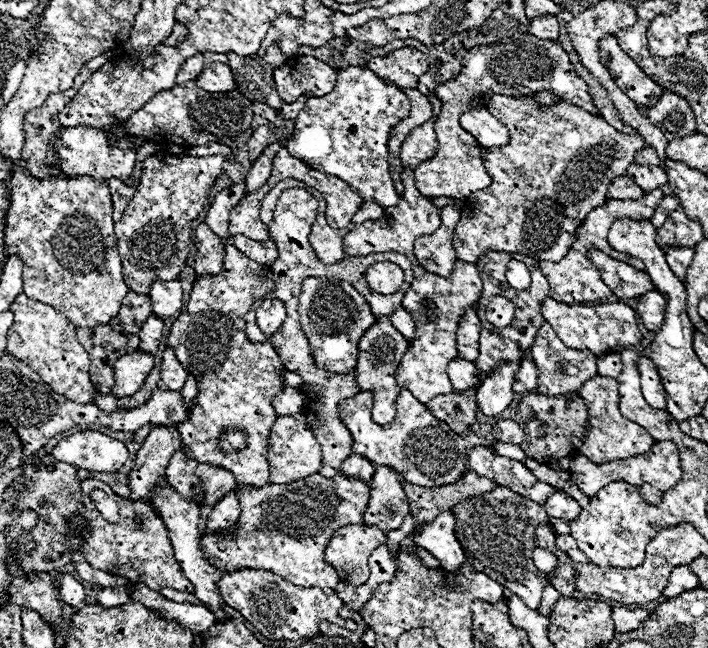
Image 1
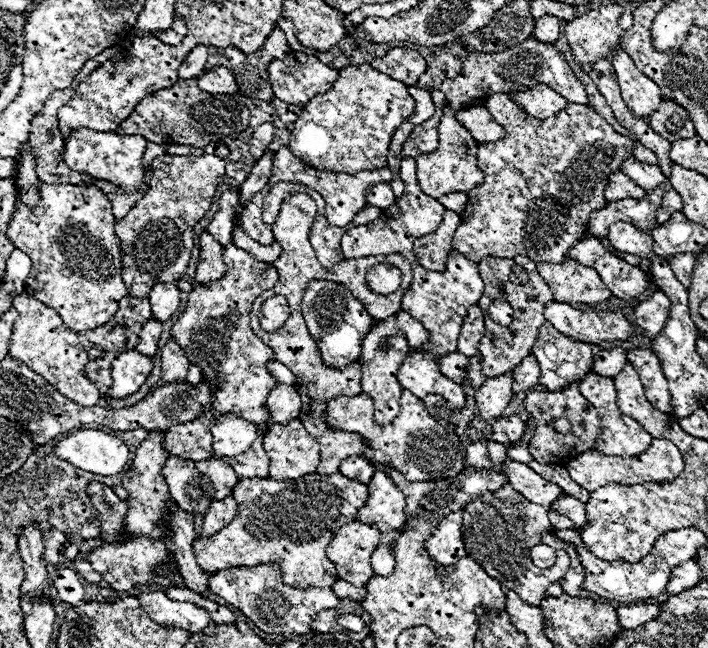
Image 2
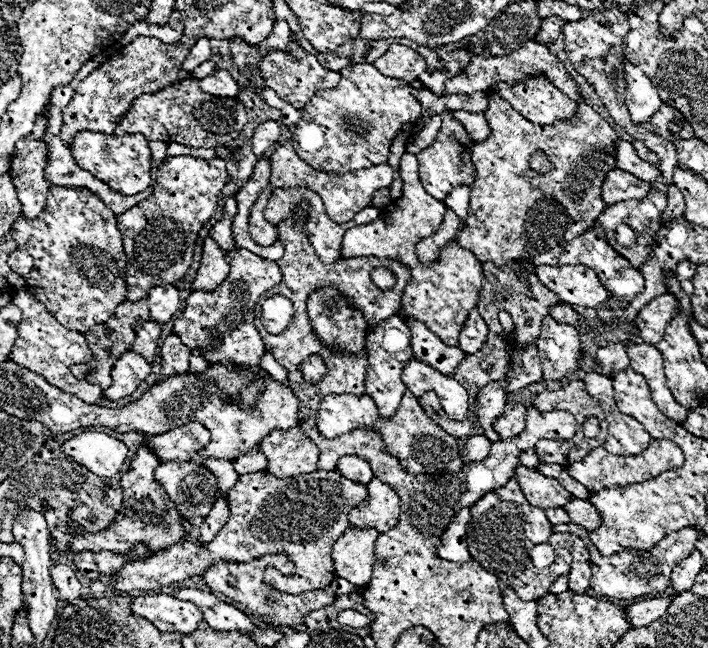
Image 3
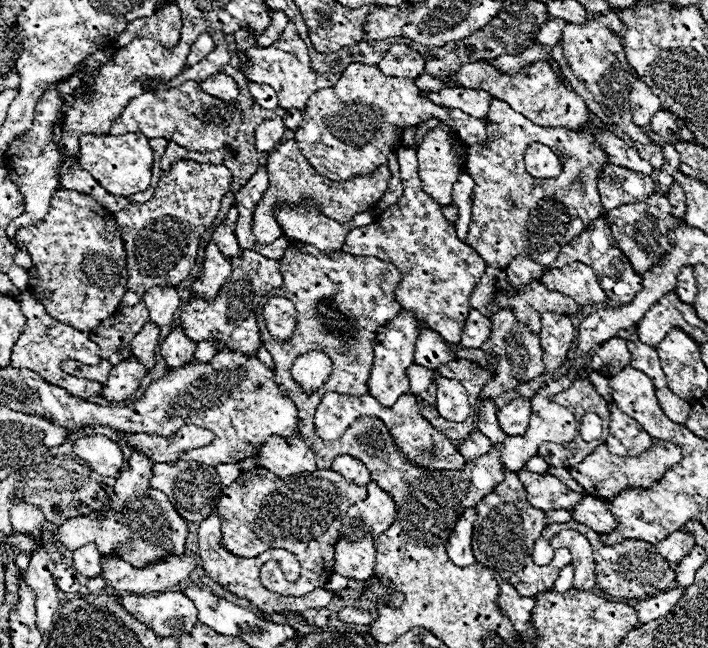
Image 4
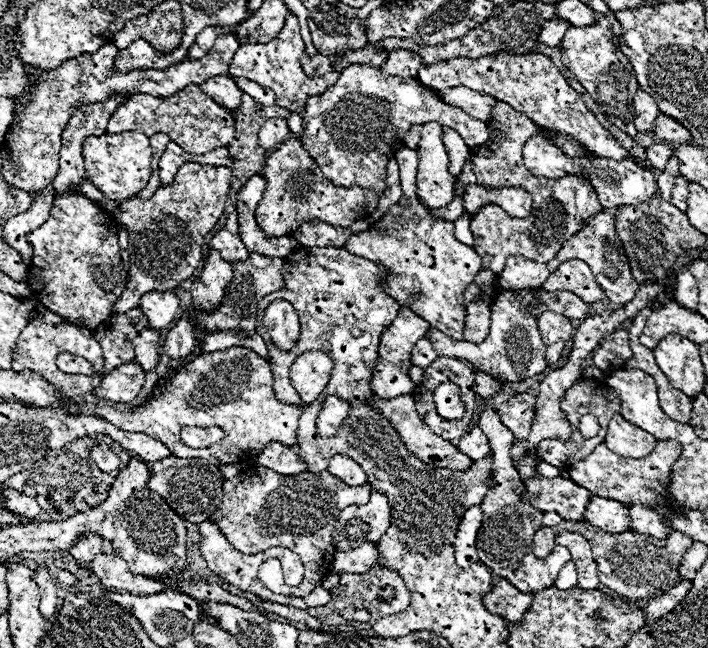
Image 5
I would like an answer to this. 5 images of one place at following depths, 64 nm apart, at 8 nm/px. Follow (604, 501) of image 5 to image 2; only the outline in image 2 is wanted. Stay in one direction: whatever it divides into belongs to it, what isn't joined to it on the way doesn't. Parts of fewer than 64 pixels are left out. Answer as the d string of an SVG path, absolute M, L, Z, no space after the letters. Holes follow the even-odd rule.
M564 494L558 502L554 502L554 504L552 504L552 508L554 508L554 510L558 510L560 514L568 516L568 518L574 522L574 526L576 526L576 528L584 528L584 526L588 524L586 504L584 504L584 502L580 502L580 500L576 500L576 498L572 498L572 496L568 496L568 494Z

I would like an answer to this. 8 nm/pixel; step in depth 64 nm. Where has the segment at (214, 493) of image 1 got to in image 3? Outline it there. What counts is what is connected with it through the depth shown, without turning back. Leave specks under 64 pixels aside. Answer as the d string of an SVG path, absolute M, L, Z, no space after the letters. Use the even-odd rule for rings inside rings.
M206 460L204 466L218 478L218 488L222 490L222 494L226 494L238 482L238 472L228 460Z

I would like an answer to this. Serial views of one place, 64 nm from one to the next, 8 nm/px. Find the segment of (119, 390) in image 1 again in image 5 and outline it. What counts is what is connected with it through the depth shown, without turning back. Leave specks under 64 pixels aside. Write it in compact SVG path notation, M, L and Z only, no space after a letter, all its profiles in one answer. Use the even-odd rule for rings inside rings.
M136 362L122 364L120 368L114 368L112 372L108 372L92 394L102 400L126 404L136 398L136 394L144 384L144 378L146 378L146 372Z

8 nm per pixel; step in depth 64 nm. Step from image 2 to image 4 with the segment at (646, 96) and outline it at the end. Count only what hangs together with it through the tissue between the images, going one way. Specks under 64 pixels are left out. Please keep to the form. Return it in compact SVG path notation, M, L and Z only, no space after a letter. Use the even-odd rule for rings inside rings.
M636 78L636 82L632 84L632 92L630 92L630 104L632 104L632 116L634 116L634 124L638 124L640 128L648 128L650 120L654 116L654 112L660 110L660 100L658 96L654 96L650 92L650 88Z

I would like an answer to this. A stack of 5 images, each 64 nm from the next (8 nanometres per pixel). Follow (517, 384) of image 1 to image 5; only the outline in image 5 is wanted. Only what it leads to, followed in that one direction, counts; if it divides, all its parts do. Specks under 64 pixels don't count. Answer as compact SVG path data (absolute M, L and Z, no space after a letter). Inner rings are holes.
M534 288L498 292L492 304L490 336L482 344L466 344L466 340L454 342L446 334L438 332L436 328L430 328L430 332L426 332L424 338L430 340L430 344L434 346L438 354L468 360L470 364L474 364L476 368L482 368L484 372L492 376L504 376L506 382L522 382L530 376L544 372L544 368L548 366L544 356L546 348L538 332L536 318L526 310L530 306L530 300L534 300Z

